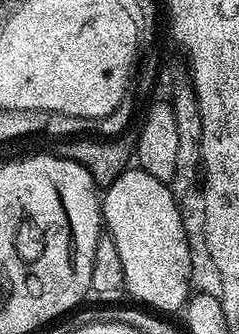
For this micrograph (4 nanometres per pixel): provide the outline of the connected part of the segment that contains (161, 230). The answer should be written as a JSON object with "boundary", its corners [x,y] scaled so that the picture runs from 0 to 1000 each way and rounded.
{"boundary":[[[544,497],[523,515],[510,515],[494,533],[460,554],[435,563],[435,584],[423,590],[427,605],[427,668],[439,692],[469,713],[469,725],[485,725],[485,751],[502,760],[502,787],[519,796],[519,862],[536,877],[548,874],[565,886],[582,913],[607,916],[628,928],[657,928],[678,940],[728,940],[741,928],[774,925],[782,895],[799,883],[803,865],[791,844],[791,737],[787,713],[774,710],[770,665],[757,662],[757,629],[749,623],[749,602],[736,596],[728,578],[715,572],[715,554],[686,539],[657,539],[636,533],[636,521],[594,512],[573,497]]]}

